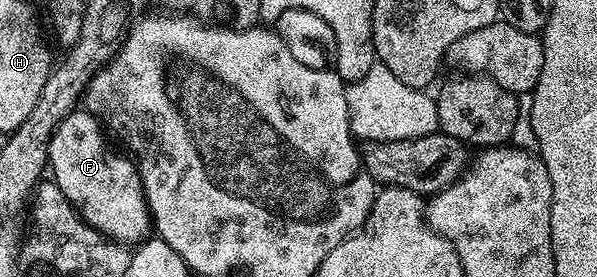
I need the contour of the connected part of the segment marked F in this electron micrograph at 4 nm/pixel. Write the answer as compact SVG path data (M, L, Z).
M85 108L75 109L59 123L52 135L48 169L60 191L68 195L74 210L86 222L105 237L134 247L151 236L150 208L137 164L125 152L117 153L106 142L105 136L107 134L97 118Z

